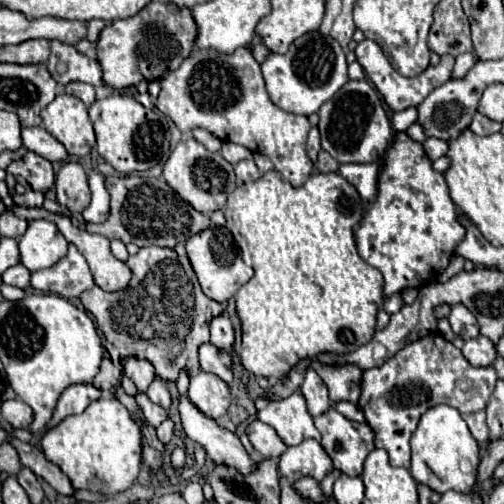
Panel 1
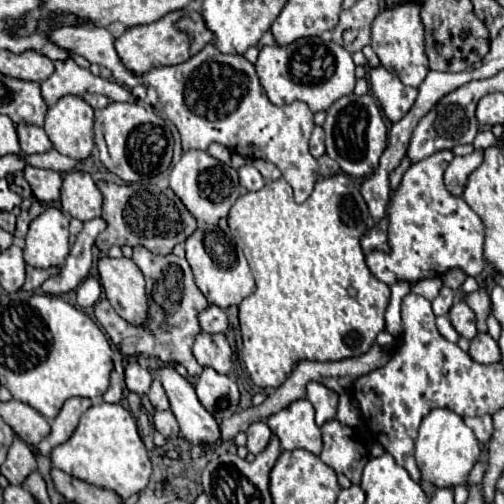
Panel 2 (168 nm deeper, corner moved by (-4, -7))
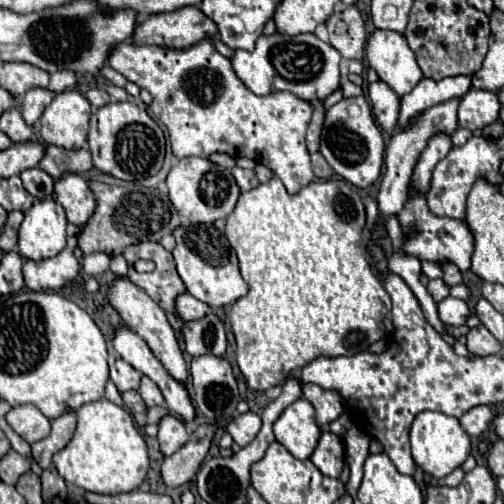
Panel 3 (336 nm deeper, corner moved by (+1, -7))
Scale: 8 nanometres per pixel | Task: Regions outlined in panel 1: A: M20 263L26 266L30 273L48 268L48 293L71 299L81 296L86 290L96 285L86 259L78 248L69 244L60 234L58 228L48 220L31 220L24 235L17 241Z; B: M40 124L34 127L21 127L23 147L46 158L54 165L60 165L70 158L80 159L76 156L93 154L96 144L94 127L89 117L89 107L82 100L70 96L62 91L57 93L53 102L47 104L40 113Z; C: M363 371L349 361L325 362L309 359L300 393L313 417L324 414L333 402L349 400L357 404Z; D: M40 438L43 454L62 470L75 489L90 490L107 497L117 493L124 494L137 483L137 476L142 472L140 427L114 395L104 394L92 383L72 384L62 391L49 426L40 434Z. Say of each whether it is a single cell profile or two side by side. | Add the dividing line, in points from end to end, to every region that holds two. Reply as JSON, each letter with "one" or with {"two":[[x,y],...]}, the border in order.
{"A":{"two":[[69,244],[66,255],[48,268]]},"B":{"two":[[39,124],[53,135],[71,156]]},"C":{"two":[[307,367],[311,367],[318,374],[326,386],[331,403]]},"D":{"two":[[104,394],[91,402],[80,413],[66,415],[54,425],[49,426]]}}

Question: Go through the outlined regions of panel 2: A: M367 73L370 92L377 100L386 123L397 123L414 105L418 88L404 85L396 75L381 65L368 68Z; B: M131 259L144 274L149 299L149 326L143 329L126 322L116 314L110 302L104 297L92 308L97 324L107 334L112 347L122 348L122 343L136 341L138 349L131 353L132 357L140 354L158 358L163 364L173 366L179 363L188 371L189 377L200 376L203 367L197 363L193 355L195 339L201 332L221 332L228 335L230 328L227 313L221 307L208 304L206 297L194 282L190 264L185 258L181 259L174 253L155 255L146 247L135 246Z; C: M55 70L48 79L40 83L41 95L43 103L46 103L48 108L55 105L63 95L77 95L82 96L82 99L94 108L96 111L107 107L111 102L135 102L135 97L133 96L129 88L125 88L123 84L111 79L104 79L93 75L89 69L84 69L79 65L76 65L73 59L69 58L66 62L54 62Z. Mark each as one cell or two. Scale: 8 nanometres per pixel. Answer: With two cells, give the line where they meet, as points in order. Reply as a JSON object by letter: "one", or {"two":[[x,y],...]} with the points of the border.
{"A":"one","B":{"two":[[209,304],[196,315],[197,323],[202,331]]},"C":{"two":[[82,96],[86,92],[97,92],[104,94],[111,101]]}}

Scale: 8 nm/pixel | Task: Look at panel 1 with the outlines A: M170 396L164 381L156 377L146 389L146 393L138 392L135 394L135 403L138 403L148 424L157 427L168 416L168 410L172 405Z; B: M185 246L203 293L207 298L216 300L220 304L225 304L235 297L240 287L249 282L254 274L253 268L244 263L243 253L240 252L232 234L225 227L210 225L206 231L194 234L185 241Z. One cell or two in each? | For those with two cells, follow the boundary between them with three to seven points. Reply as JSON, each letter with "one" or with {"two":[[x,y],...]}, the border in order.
{"A":{"two":[[146,393],[152,401],[161,405],[167,411]]},"B":"one"}

